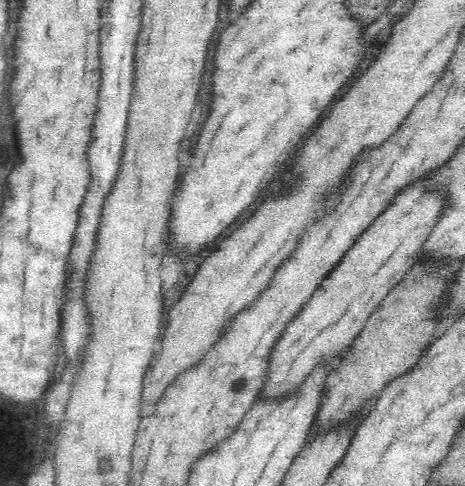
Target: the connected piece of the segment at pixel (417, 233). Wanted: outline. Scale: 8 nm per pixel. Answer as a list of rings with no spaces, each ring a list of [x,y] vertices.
[[[424,180],[400,192],[400,196],[396,196],[392,202],[392,207],[378,215],[374,224],[350,247],[340,264],[314,291],[308,304],[304,304],[304,308],[276,341],[269,364],[269,377],[261,396],[280,396],[292,392],[322,356],[338,354],[340,350],[351,346],[388,291],[416,263],[422,244],[427,241],[434,222],[445,206],[443,198],[439,196],[423,196],[426,190],[427,180]]]

